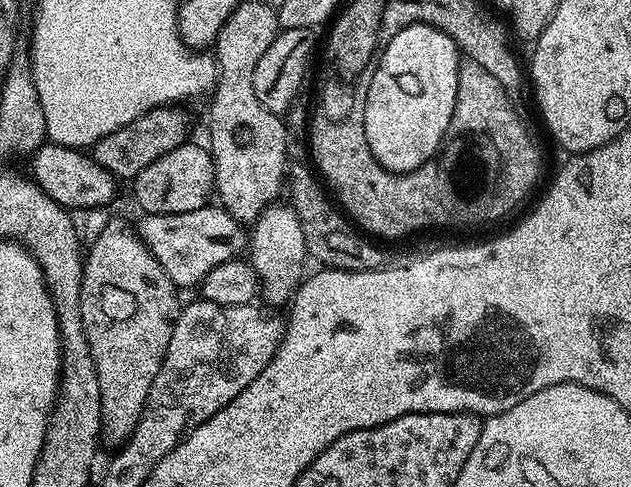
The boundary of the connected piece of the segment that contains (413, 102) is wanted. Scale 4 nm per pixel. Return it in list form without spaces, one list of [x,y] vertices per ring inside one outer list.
[[[433,25],[403,27],[403,31],[399,31],[399,35],[391,39],[391,43],[387,43],[383,55],[377,61],[375,75],[367,91],[363,131],[367,135],[369,154],[388,173],[410,173],[433,160],[433,156],[441,148],[441,142],[444,141],[445,132],[453,118],[462,64],[461,50],[443,30]]]

